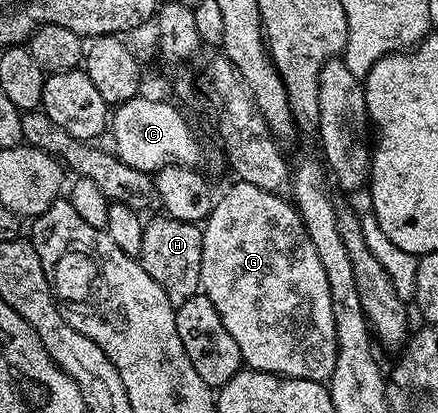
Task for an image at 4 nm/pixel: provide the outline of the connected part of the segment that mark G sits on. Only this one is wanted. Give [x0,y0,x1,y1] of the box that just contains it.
[199,180,337,382]

